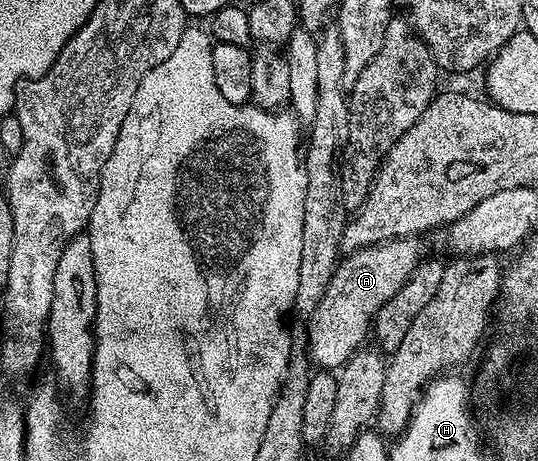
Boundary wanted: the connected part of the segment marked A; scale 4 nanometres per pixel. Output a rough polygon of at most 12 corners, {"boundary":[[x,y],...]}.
{"boundary":[[419,240],[356,248],[309,312],[306,351],[338,370],[421,263]]}

